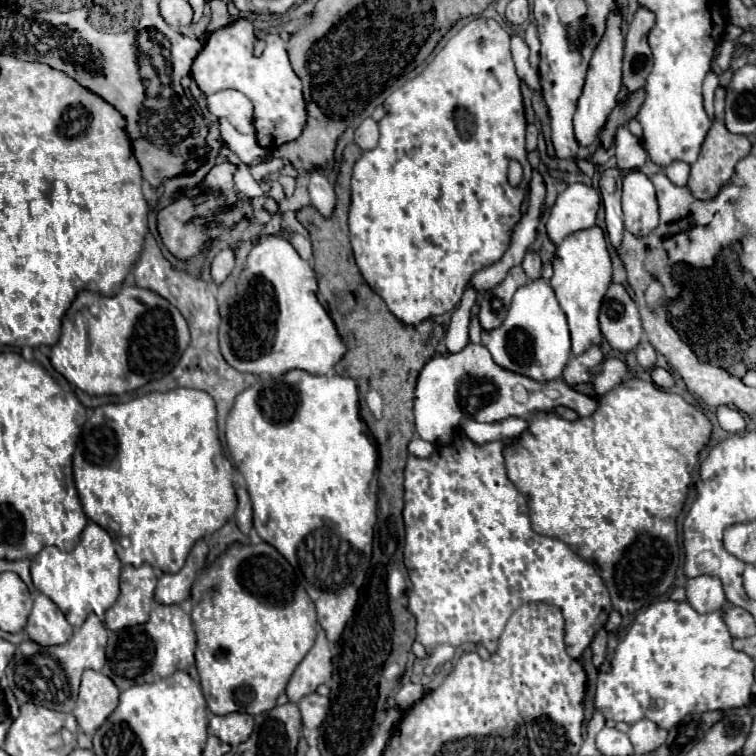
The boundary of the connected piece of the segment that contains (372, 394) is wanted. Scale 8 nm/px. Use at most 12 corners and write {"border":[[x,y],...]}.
{"border":[[377,389],[365,391],[365,401],[374,419],[383,417],[383,395]]}

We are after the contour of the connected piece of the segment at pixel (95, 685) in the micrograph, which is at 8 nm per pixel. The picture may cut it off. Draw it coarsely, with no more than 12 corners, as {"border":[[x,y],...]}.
{"border":[[87,669],[73,709],[93,735],[115,711],[119,689]]}

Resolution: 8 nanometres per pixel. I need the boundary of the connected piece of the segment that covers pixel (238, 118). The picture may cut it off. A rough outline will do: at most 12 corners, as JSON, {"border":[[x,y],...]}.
{"border":[[225,89],[207,97],[207,109],[241,133],[253,133],[253,105]]}

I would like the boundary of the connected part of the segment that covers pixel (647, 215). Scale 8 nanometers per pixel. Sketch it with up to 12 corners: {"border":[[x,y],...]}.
{"border":[[623,179],[623,221],[635,237],[659,225],[653,183]]}

